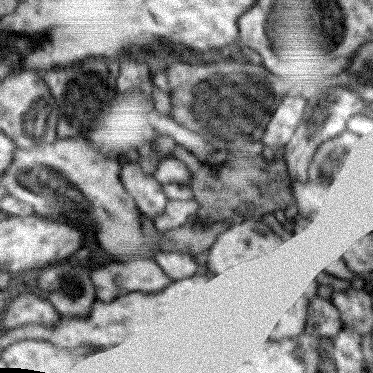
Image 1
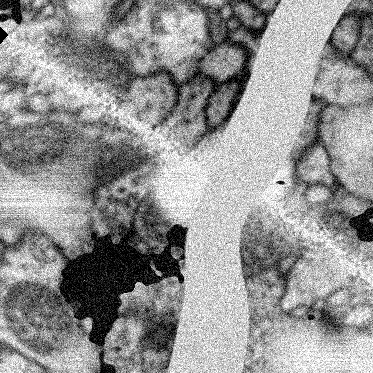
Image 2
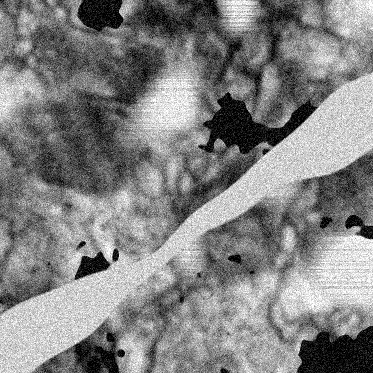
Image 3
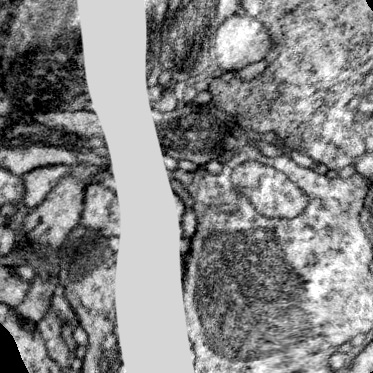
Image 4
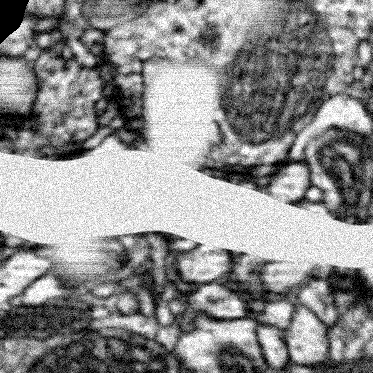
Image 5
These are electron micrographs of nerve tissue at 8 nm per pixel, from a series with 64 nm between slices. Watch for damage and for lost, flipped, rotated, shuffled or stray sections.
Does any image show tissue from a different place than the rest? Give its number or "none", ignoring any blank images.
1

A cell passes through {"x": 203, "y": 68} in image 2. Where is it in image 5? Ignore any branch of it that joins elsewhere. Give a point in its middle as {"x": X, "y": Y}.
{"x": 274, "y": 350}

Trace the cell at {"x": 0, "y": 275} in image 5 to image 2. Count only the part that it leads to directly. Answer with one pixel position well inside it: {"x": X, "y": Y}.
{"x": 313, "y": 279}

